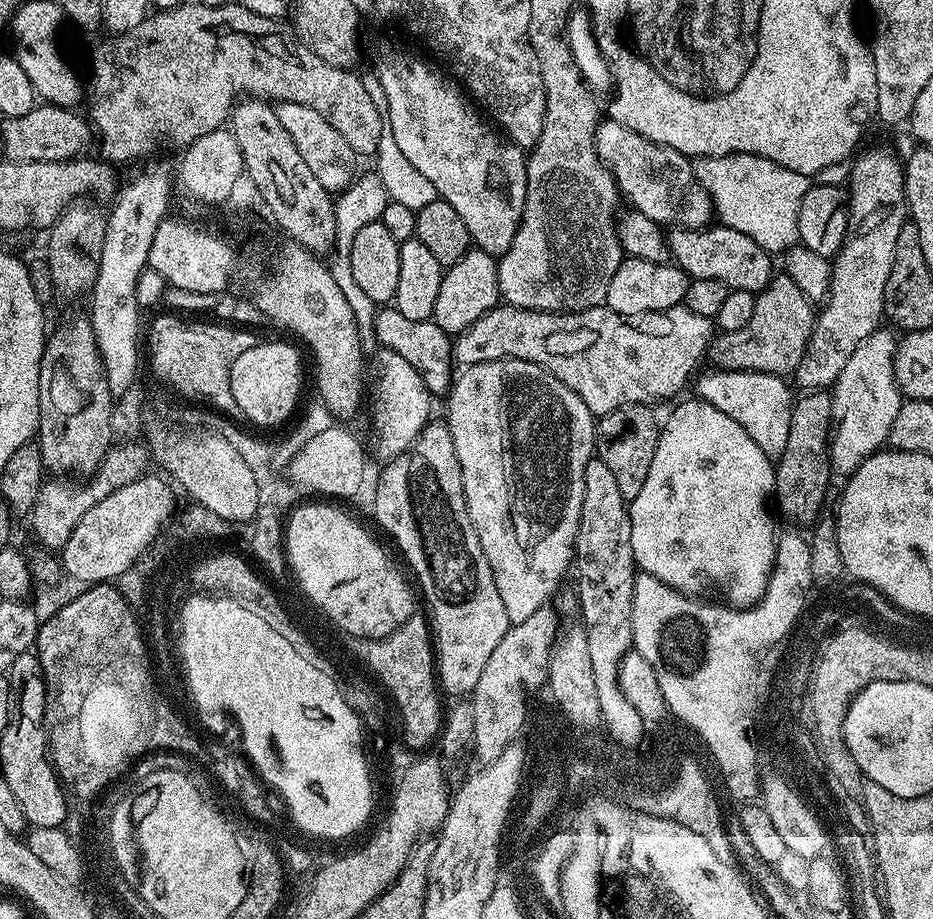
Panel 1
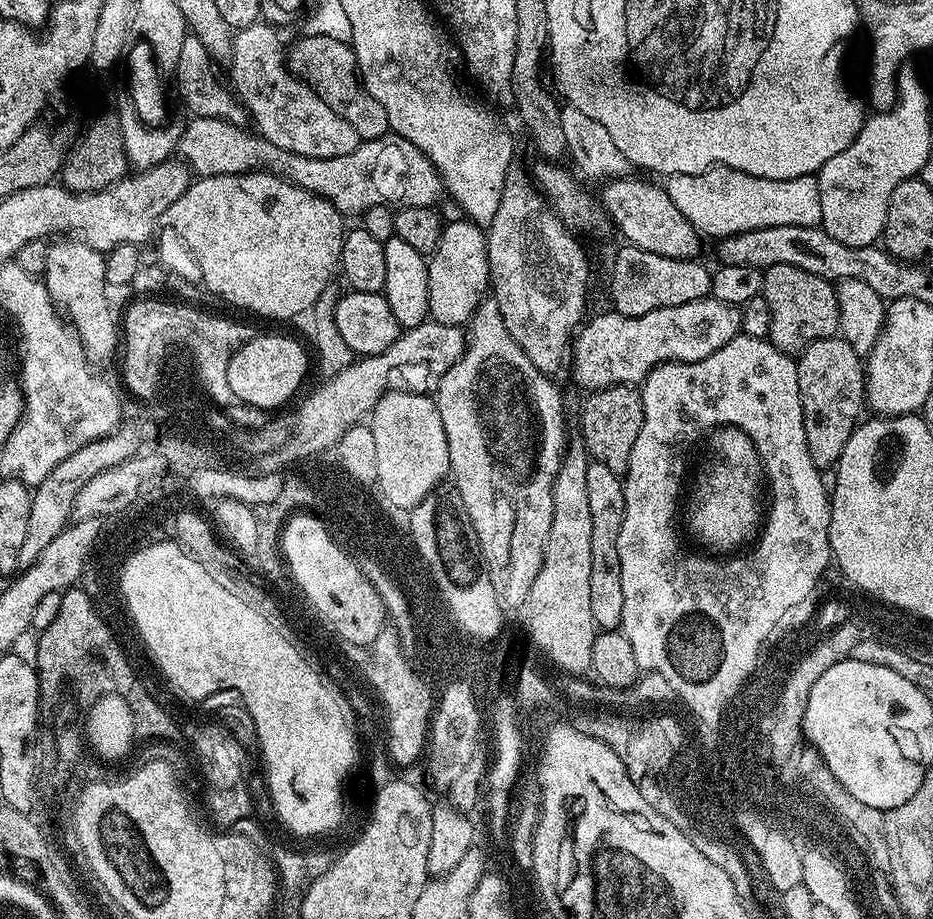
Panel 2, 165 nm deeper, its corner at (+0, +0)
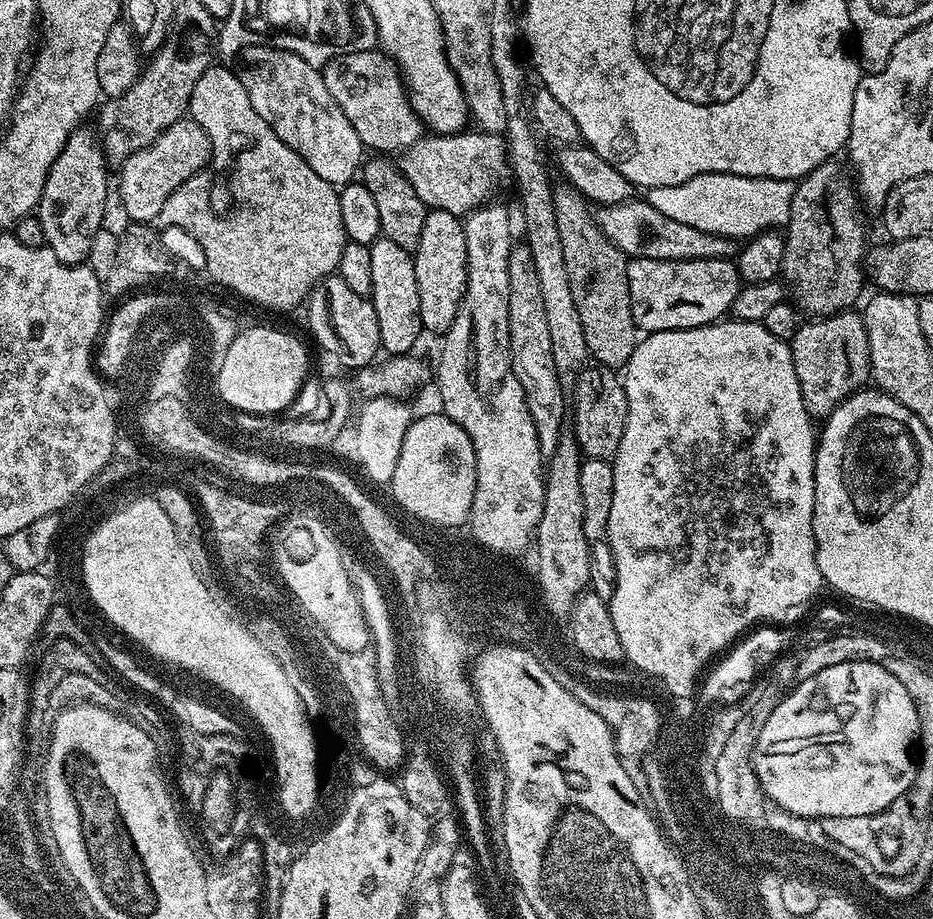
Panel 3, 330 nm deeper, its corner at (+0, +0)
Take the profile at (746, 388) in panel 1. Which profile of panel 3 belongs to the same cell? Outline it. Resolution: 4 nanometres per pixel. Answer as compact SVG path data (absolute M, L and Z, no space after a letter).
M725 318L701 328L647 333L624 364L622 379L630 411L626 414L622 442L618 442L616 456L610 462L614 470L614 502L610 502L607 542L616 567L616 585L608 601L608 609L614 618L618 639L622 641L624 660L633 669L636 667L638 671L668 684L674 678L686 677L690 668L690 676L696 680L700 671L704 667L707 669L720 656L724 640L731 639L734 630L744 627L744 624L756 626L761 622L790 621L798 614L800 602L808 596L800 590L800 560L804 560L802 554L816 552L816 543L808 538L808 524L814 524L818 432L815 427L812 429L813 417L808 415L802 402L791 347L785 341L774 338L763 323Z

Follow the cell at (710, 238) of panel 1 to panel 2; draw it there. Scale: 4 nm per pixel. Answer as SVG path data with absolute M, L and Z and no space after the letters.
M627 175L619 180L609 180L598 192L598 199L608 213L611 225L625 236L627 243L650 254L662 254L666 258L690 260L699 257L701 233L680 213L678 206L670 202L667 187L651 184L648 180L634 180Z

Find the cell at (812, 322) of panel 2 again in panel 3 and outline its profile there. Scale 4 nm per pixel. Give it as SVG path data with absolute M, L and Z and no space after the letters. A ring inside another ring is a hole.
M835 159L828 160L796 184L790 218L783 233L783 279L791 289L790 296L797 309L804 314L809 312L807 315L812 318L855 309L865 295L863 263L870 244L868 228L860 213L862 204L853 181L846 168L844 173L843 166L836 163ZM791 287L796 289L792 292Z

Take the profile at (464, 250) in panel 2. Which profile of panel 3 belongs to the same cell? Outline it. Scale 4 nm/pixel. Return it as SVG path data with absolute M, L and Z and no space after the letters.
M431 209L426 218L426 226L422 226L422 238L414 253L414 278L418 278L418 310L422 314L422 329L425 333L433 332L436 338L454 326L454 318L458 318L458 310L462 306L462 298L468 289L468 259L466 258L466 234L464 220L446 210Z

